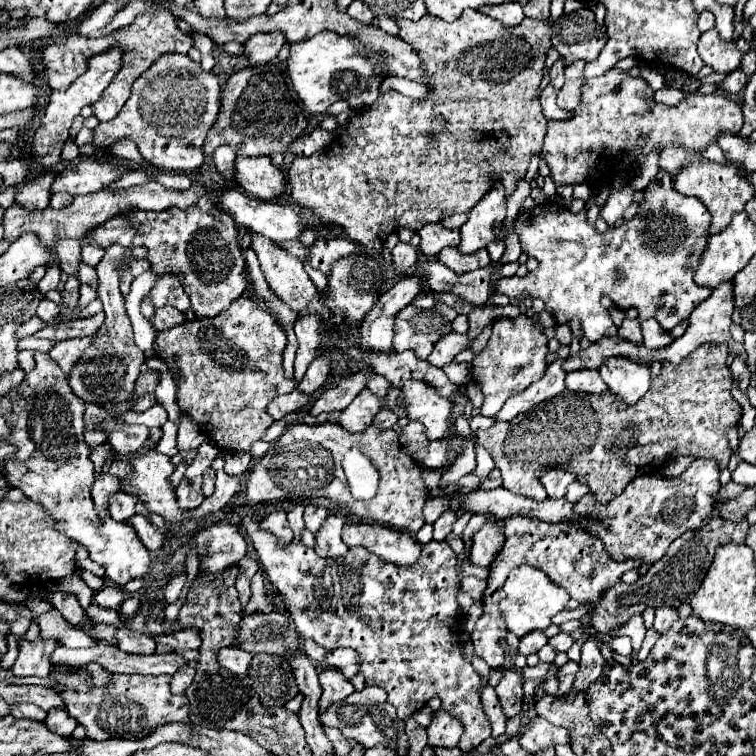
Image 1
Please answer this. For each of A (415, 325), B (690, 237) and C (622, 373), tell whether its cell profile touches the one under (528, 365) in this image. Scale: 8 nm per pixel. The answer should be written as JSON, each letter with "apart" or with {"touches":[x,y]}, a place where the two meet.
{"A":"apart","B":{"touches":[552,313]},"C":"apart"}

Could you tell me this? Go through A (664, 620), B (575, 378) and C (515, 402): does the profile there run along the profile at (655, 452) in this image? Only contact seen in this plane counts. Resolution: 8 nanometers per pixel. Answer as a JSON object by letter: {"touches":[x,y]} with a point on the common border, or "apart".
{"A":"apart","B":{"touches":[585,393]},"C":{"touches":[532,408]}}

